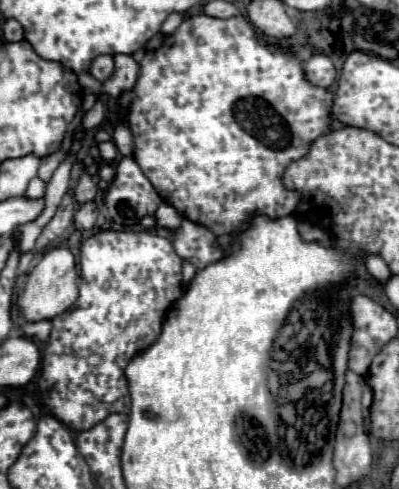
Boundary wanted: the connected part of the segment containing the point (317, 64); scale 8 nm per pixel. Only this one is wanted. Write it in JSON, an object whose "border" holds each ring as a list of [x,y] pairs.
{"border":[[[314,55],[310,61],[304,63],[304,71],[306,71],[306,77],[320,87],[332,87],[336,79],[336,69],[330,57],[326,55]]]}

